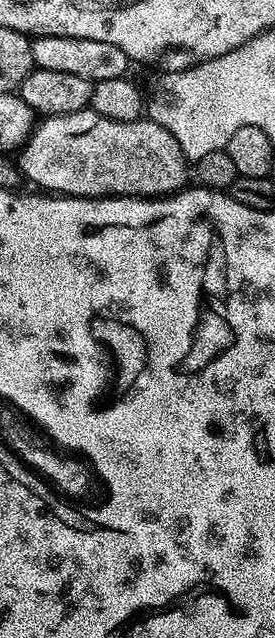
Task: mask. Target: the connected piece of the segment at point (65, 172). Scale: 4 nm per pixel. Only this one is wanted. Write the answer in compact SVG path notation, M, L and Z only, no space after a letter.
M92 109L42 118L30 135L29 142L20 148L20 155L20 174L24 178L26 175L37 186L34 188L79 199L160 199L177 194L191 179L191 167L183 149L179 149L179 141L175 141L175 137L171 137L161 123L155 123L148 117L130 123L111 121Z

